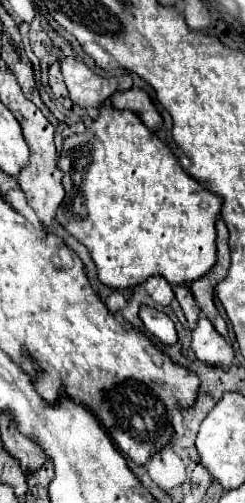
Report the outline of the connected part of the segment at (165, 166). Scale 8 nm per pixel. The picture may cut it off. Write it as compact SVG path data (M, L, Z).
M103 107L91 129L65 139L57 167L63 171L67 193L55 219L91 251L101 283L127 289L141 285L147 277L161 275L171 285L189 285L215 265L215 215L221 199L195 181L181 167L171 147L149 131L133 111Z

